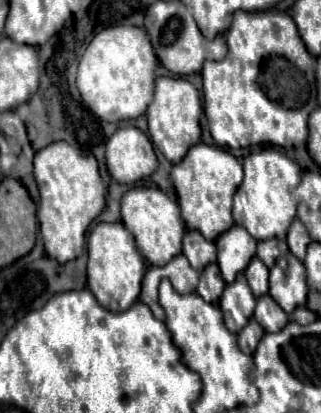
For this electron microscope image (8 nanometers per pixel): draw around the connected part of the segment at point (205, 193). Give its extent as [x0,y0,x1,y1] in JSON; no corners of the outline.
[172,143,242,241]

